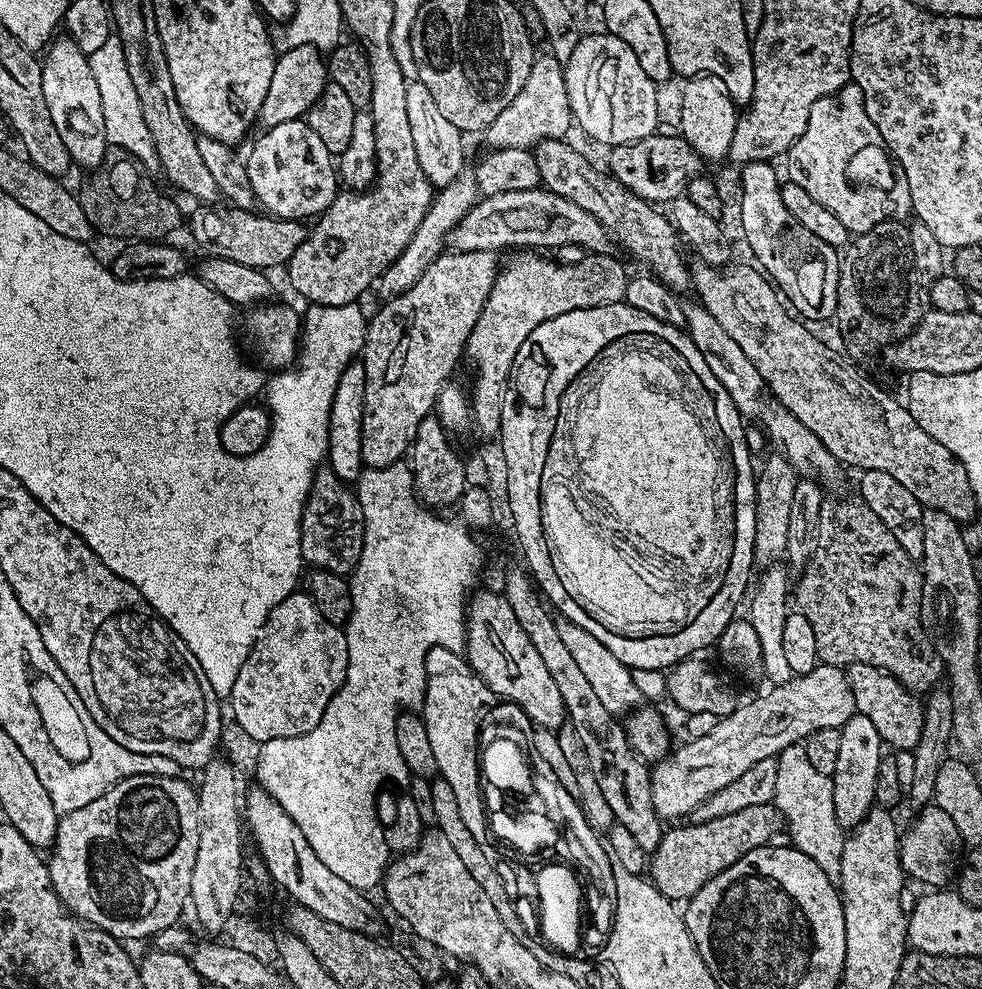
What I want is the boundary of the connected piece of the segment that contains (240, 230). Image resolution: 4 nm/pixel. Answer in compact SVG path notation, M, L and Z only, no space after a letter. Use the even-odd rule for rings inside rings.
M196 206L192 212L192 221L188 224L193 242L208 258L230 259L232 262L241 263L242 266L265 270L283 269L288 260L294 258L294 250L298 250L298 246L306 242L310 231L304 220L282 220L246 208L216 207L220 206Z

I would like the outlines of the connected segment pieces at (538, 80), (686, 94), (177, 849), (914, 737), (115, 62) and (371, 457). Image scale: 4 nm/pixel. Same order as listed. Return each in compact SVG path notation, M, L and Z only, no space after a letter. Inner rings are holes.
M545 54L545 56L537 55L533 59L530 75L526 77L522 90L518 90L514 102L510 102L510 106L506 106L506 110L502 110L502 114L498 114L498 118L494 118L494 122L490 122L490 126L484 129L482 139L488 143L489 149L526 148L532 150L543 140L565 139L569 135L567 132L573 131L573 128L574 121L570 110L570 98L566 94L566 82L564 81L564 69L561 61L551 54Z
M690 76L683 84L684 89L680 92L679 135L697 152L701 161L723 161L730 150L730 142L734 142L738 105L730 98L726 82L717 76Z
M183 775L175 777L160 777L160 776L131 776L125 780L120 780L117 784L111 785L105 792L102 792L98 798L94 798L90 802L86 802L86 806L81 808L73 808L65 811L63 815L57 819L56 822L56 841L52 843L50 849L50 855L47 857L46 863L48 865L48 873L50 874L50 882L52 883L52 889L58 894L58 898L63 902L64 907L68 909L71 915L78 917L79 920L85 920L87 924L94 925L95 928L100 928L103 932L110 933L111 936L115 936L117 940L121 942L129 942L128 940L144 940L147 941L152 936L158 934L160 930L164 930L166 927L175 925L180 919L179 916L183 914L184 908L186 912L186 905L190 900L190 874L194 874L194 857L198 854L198 798L196 797L196 788L193 785L188 785L184 781Z
M849 664L846 675L859 715L867 718L871 731L876 732L892 750L912 750L921 740L924 730L925 705L905 688L895 676L880 668L866 664Z
M109 34L106 42L91 52L88 61L94 82L98 82L98 95L102 98L102 122L109 145L134 154L149 170L159 169L154 142L150 138L150 130L146 130L146 118L142 118L142 106L138 103L138 90L134 90L130 70L126 70L126 54L122 50L120 37Z
M445 251L433 264L424 271L422 278L410 286L401 296L391 297L376 312L376 317L369 319L364 333L364 346L362 349L362 363L366 370L366 402L362 406L362 462L365 468L381 468L391 464L401 463L409 455L414 438L418 434L418 426L422 426L422 418L433 415L436 399L440 396L445 384L453 379L452 371L456 363L465 355L470 330L474 330L474 322L478 322L478 314L482 314L482 306L486 306L486 298L490 298L490 290L496 281L498 259L495 252L453 252Z

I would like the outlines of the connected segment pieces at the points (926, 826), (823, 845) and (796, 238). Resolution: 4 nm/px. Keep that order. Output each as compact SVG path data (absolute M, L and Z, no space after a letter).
M925 805L919 812L920 817L908 829L903 829L900 838L900 861L904 867L904 875L911 879L913 876L920 884L929 884L929 889L943 889L957 879L966 845L953 819L938 805Z
M792 744L785 752L781 752L776 765L778 782L774 803L784 818L786 829L793 836L792 847L818 862L827 876L839 877L846 832L834 810L832 778L814 770L810 758L806 758L806 750L800 744Z
M753 162L743 165L741 172L744 173L740 176L740 228L752 251L751 259L805 321L831 321L836 315L838 302L841 253L822 242L822 238L810 234L810 230L806 230L806 226L786 210L780 193L782 180L776 177L772 166Z

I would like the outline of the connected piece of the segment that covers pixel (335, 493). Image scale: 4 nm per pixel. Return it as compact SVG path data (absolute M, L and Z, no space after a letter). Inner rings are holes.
M324 466L312 477L300 523L300 553L304 564L347 577L360 560L364 545L364 515L355 491Z

